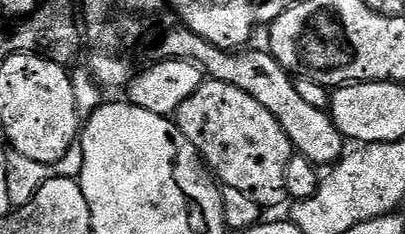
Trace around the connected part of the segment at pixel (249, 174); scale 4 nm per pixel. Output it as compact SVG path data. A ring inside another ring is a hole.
M204 81L203 89L180 108L177 124L223 186L249 192L264 208L288 201L285 174L293 147L273 112L257 104L253 96L224 82Z

